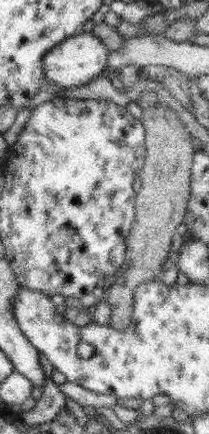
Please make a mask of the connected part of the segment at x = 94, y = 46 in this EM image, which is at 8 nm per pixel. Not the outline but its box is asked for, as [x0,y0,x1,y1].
[44,31,110,88]

